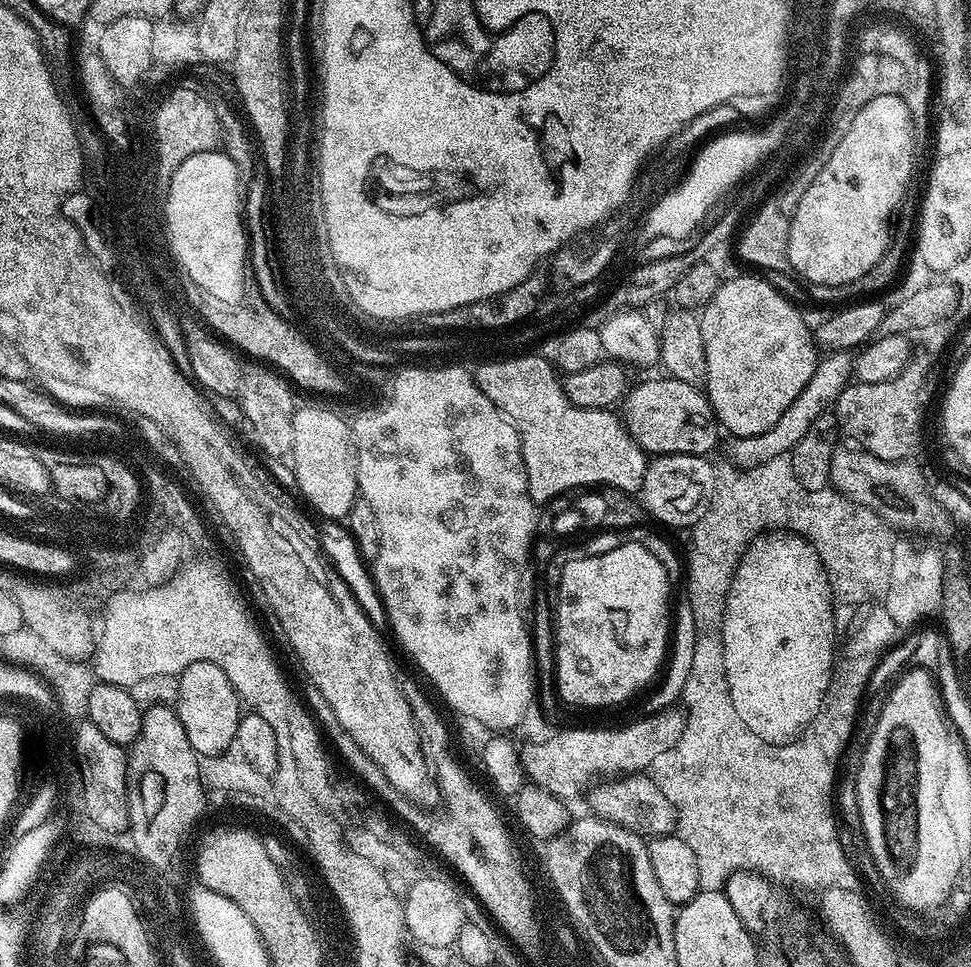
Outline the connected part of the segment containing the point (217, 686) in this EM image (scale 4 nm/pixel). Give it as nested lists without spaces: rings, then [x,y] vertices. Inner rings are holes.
[[[194,662],[182,671],[174,701],[176,717],[186,730],[186,738],[190,738],[190,746],[201,757],[218,756],[234,741],[240,724],[237,719],[241,712],[240,704],[234,686],[213,662]]]

